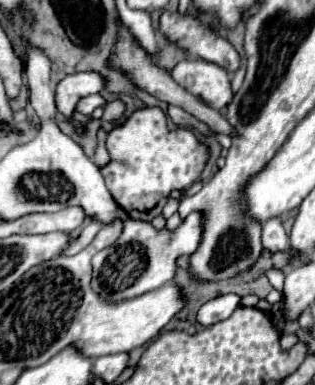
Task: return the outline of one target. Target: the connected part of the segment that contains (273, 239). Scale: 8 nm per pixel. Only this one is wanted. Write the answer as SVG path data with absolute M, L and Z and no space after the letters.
M279 217L267 219L263 223L263 247L271 253L279 253L285 251L289 243L289 235L283 229L283 221Z

